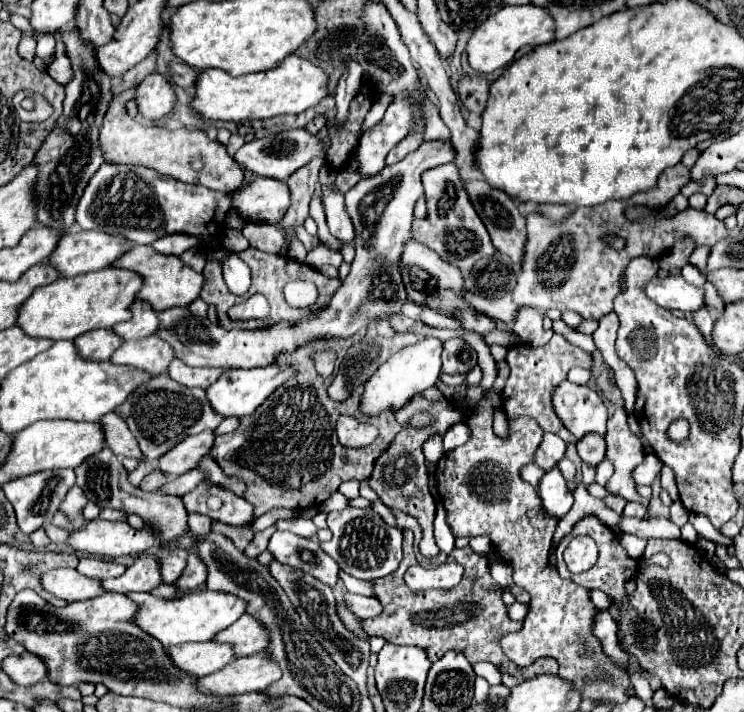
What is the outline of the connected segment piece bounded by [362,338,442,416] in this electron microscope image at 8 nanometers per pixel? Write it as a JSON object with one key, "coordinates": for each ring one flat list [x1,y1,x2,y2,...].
{"coordinates":[[424,338,418,344,406,346,394,356,390,356,366,382,366,390,362,396,362,412,376,416,380,410,398,410,406,404,406,400,436,384,440,376,440,354,442,354,442,342,438,338]]}

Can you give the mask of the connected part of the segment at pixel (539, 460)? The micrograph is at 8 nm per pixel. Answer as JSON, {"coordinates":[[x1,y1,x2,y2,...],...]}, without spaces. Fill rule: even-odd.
{"coordinates":[[544,434,544,440,534,452,532,462,546,472,546,470,552,470,564,458,564,454,566,454,566,442,556,434]]}

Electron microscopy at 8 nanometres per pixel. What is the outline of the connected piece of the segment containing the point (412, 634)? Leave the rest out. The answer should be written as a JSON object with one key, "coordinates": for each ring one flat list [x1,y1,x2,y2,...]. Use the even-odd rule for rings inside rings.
{"coordinates":[[403,531,402,551,404,558,398,570,374,582,374,596,382,602,384,612,380,618,364,620,362,628,370,636,382,636,392,644,418,646,426,650,430,662,436,662,448,650,460,650,470,664,480,662,480,652,494,652,494,642,498,640,496,636,510,632,510,616,506,604,502,602,502,588,492,580,488,558,474,552,470,546,454,548,448,556,448,562,458,562,464,566,462,582,452,590,412,592,402,580,406,568,416,564,414,535,411,531]]}

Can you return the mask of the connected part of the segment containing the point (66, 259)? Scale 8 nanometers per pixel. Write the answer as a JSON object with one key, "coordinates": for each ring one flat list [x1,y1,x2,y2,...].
{"coordinates":[[78,230,78,232,68,232,60,238,56,250,52,252,52,258,48,258,48,262,62,272,62,276,76,276,76,274,84,274,90,270,102,270,112,266,124,252,130,250,130,240,126,240,124,236,114,236,114,234,106,234,100,230]]}

